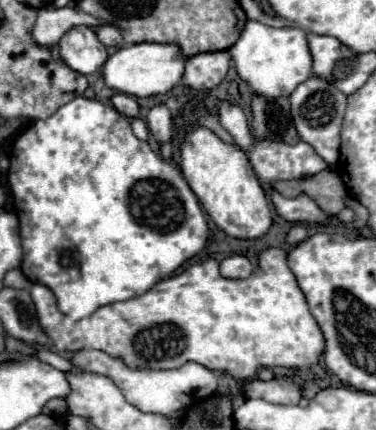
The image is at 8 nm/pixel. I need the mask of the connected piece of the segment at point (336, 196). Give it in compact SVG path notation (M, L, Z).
M320 171L306 181L276 181L274 189L284 197L298 197L300 193L308 193L330 215L336 215L346 207L344 197L348 195L342 179L332 171Z

